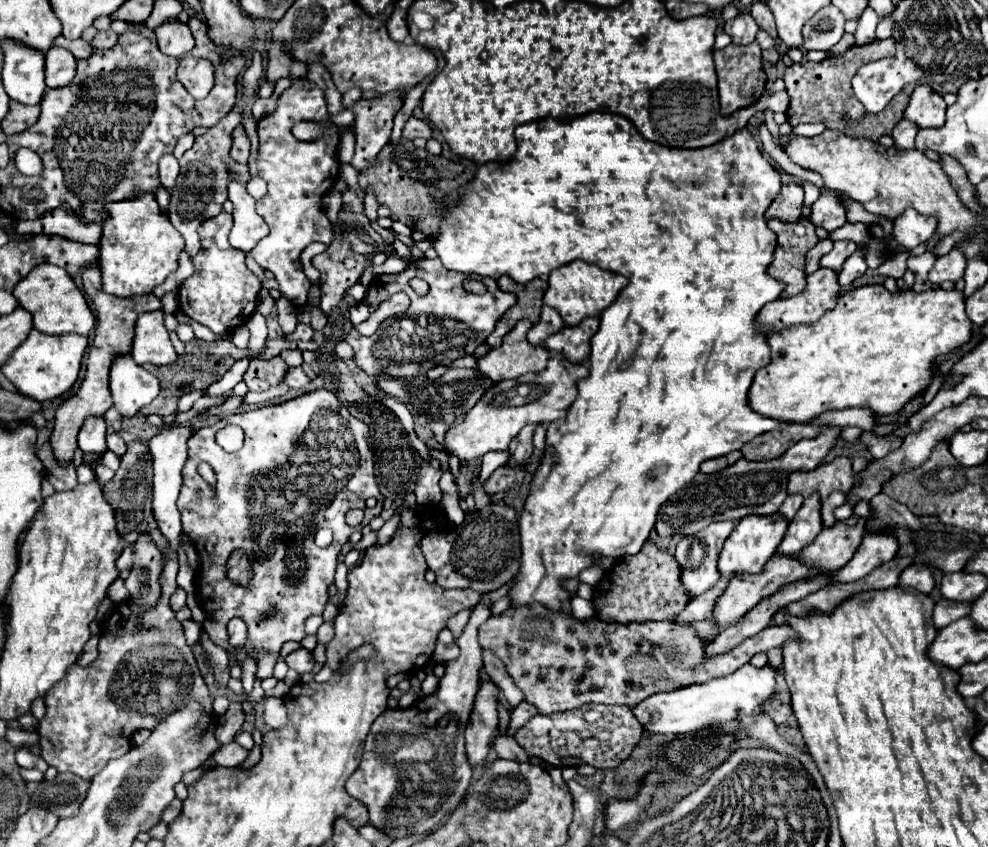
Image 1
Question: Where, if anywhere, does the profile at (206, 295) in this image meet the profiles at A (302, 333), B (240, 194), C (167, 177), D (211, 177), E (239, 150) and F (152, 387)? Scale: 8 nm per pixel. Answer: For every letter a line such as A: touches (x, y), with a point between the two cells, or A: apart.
A: apart
B: touches (229, 240)
C: apart
D: touches (199, 234)
E: apart
F: apart

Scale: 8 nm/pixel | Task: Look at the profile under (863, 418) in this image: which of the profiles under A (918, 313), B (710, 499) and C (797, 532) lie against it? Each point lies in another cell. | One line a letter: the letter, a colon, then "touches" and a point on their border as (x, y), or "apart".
A: touches (844, 409)
B: touches (835, 426)
C: apart

